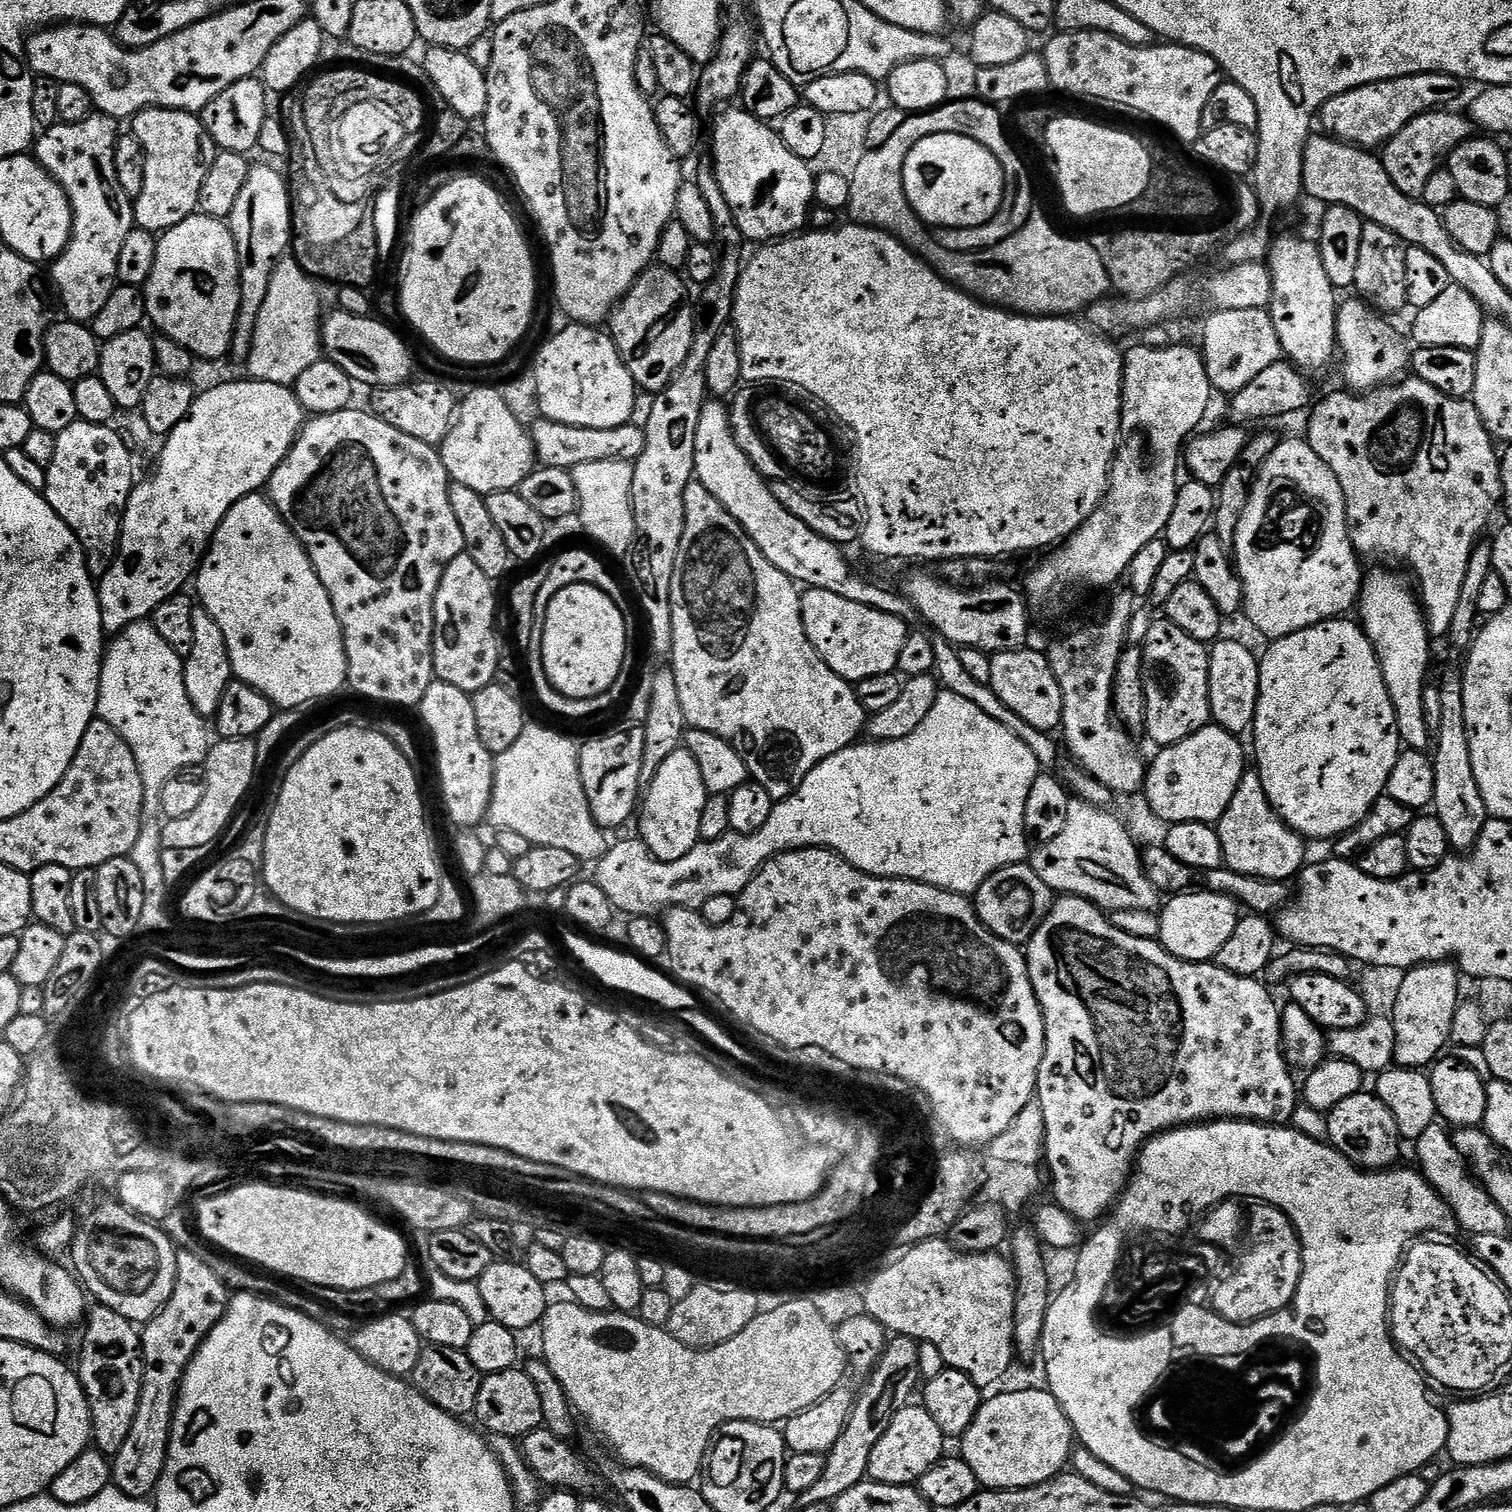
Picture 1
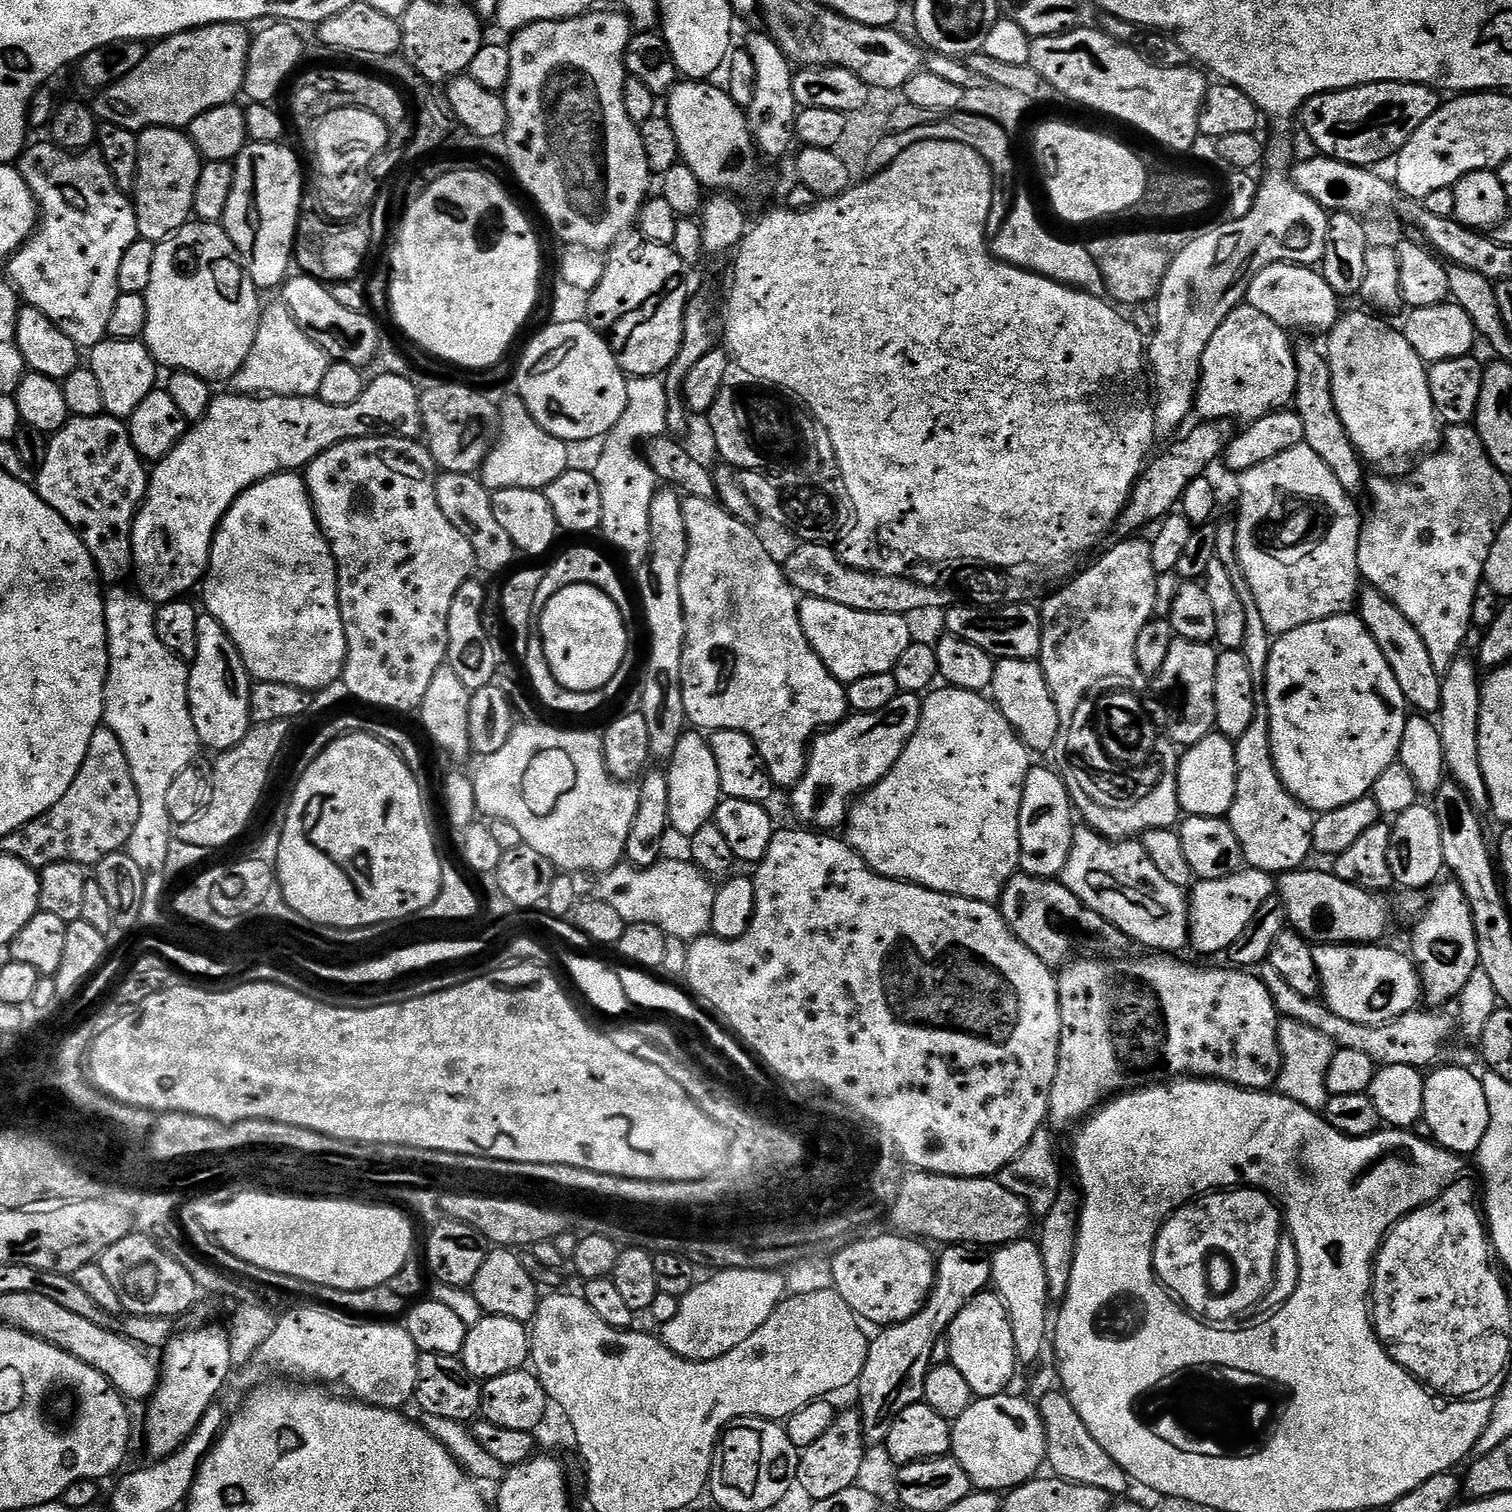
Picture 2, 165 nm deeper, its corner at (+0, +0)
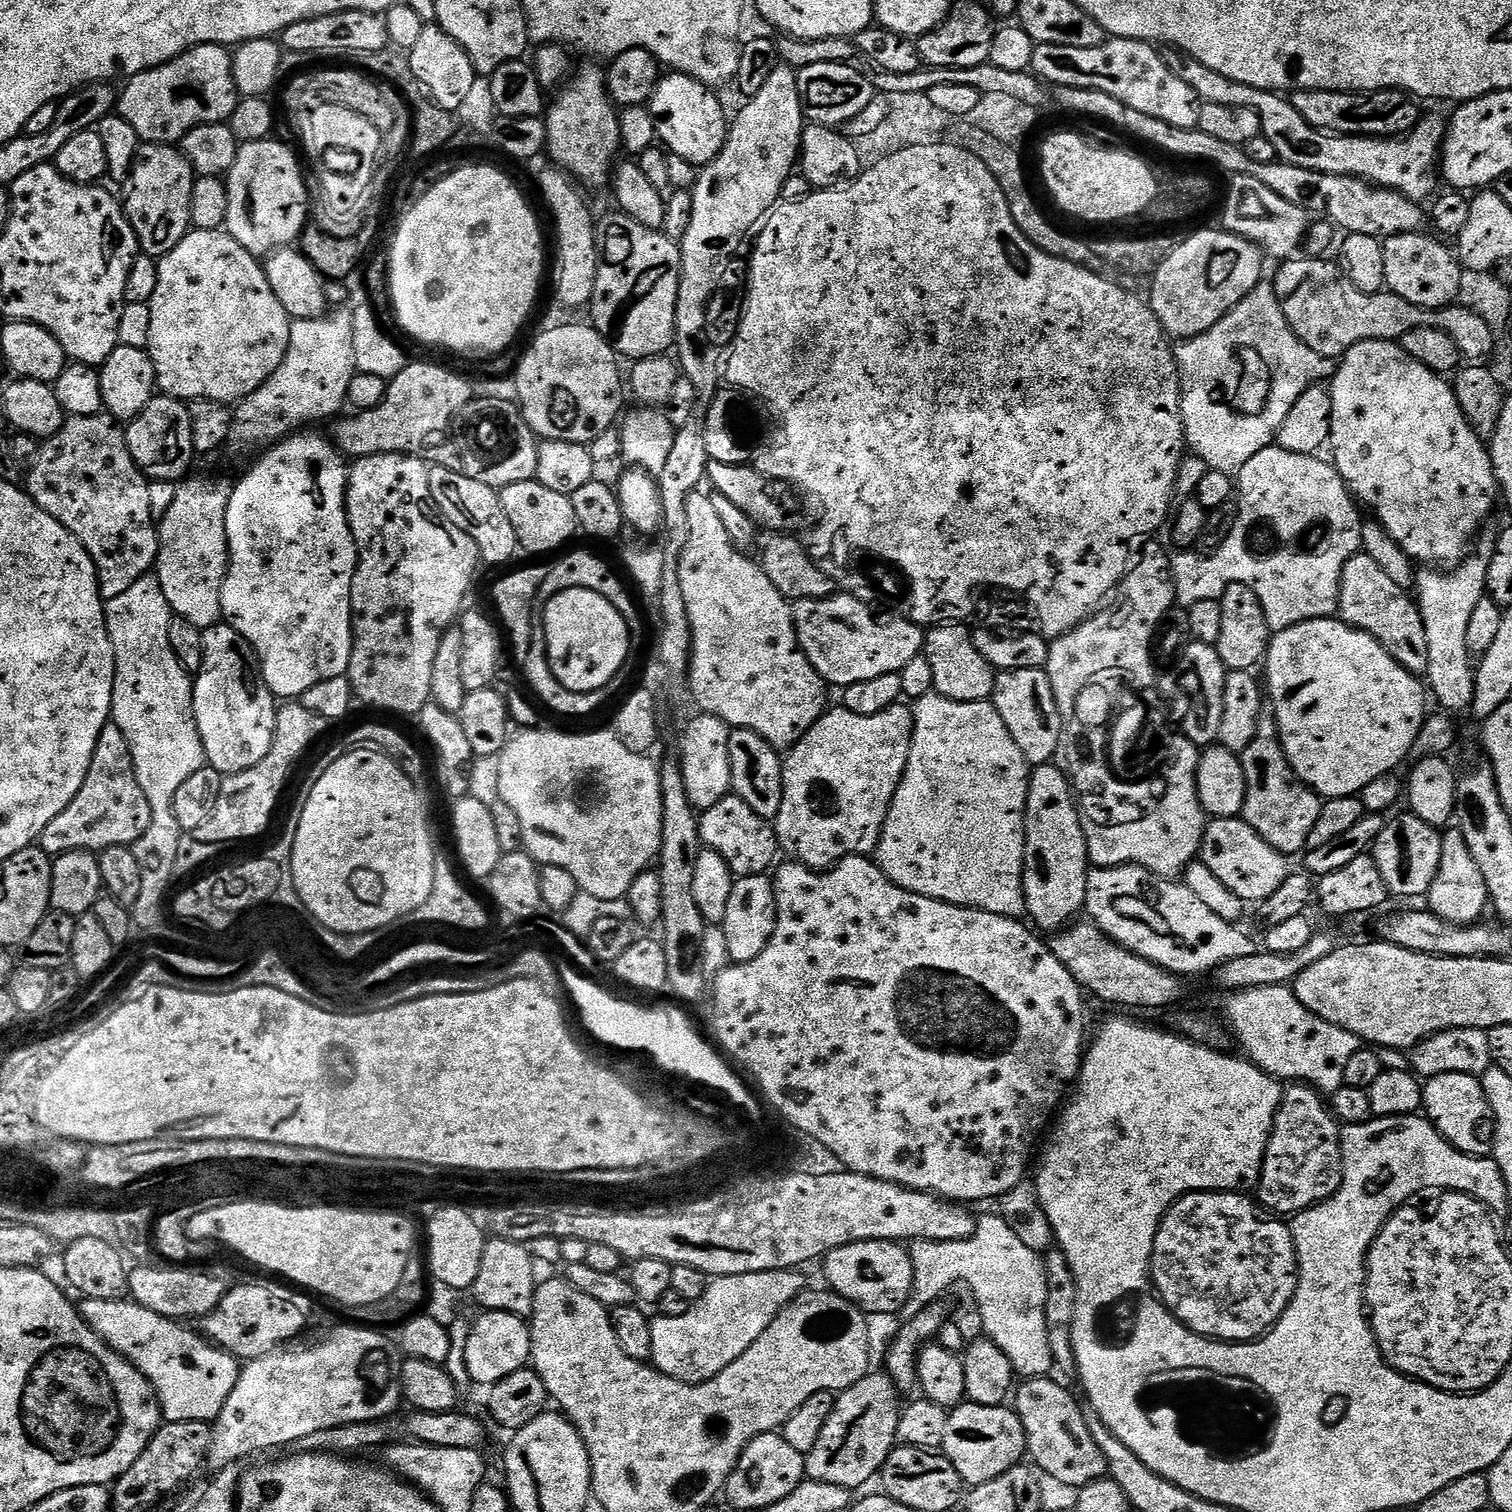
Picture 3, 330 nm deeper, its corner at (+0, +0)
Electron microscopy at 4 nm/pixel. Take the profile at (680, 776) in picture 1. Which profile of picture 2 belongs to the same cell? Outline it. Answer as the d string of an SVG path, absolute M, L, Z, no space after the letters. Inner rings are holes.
M696 730L685 731L680 737L674 754L666 764L666 775L670 782L671 831L684 838L690 838L702 830L715 817L716 807L720 805L722 793L718 778L718 762L714 762L714 750L710 750L708 736Z

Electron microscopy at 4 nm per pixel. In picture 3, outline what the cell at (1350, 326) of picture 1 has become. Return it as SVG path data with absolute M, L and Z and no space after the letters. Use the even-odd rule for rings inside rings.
M1367 340L1358 342L1358 346L1350 346L1348 353L1339 357L1336 370L1330 377L1330 391L1332 393L1332 435L1330 437L1332 456L1330 455L1330 460L1336 472L1344 479L1348 491L1365 509L1368 507L1372 511L1369 513L1379 520L1390 534L1390 538L1394 538L1394 542L1398 542L1398 546L1402 546L1402 550L1406 550L1406 554L1412 557L1413 561L1424 566L1459 564L1465 559L1474 537L1481 531L1480 523L1491 514L1492 503L1498 500L1498 485L1492 469L1492 453L1486 447L1482 437L1474 434L1470 422L1466 422L1466 414L1462 414L1462 406L1458 406L1456 391L1453 390L1451 383L1441 373L1431 372L1426 366L1422 366L1422 362L1410 358L1397 341Z

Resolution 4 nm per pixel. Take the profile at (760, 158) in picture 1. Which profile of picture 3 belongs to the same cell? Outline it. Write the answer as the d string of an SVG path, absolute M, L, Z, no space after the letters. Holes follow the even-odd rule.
M681 72L661 75L646 107L656 127L656 139L669 153L686 162L703 166L722 150L730 127L729 117L724 117L724 108L707 84L698 82Z

